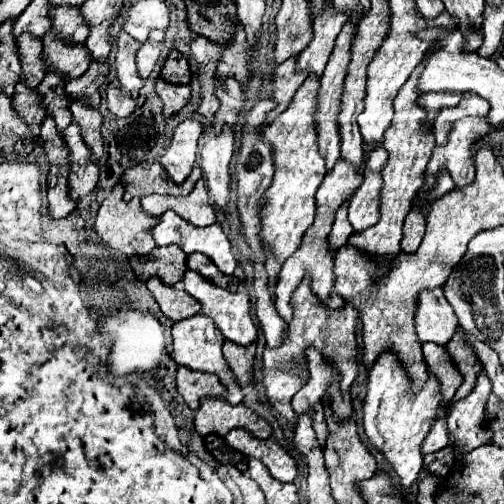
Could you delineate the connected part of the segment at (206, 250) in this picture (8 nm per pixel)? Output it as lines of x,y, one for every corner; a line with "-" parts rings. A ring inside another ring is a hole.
166,211
158,219
156,227
152,227
152,237
158,247
174,243
186,255
204,253
224,275
232,275
236,269
230,241
216,223
208,227
194,227
192,223
178,217
174,211

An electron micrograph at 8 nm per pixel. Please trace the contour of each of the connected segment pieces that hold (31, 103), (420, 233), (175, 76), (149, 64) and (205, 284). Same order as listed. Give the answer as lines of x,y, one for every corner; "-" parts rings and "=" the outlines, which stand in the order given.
24,81
16,85
16,91
12,95
12,107
14,111
18,111
18,115
26,121
28,127
40,125
46,117
46,111
40,107
40,101
38,101
38,91
28,89
=
412,209
406,219
404,219
404,237
402,237
402,251
404,253
414,253
418,249
418,245
422,243
422,237
424,237
424,231
426,231
426,219
420,211
=
172,51
160,71
160,77
170,83
188,83
190,81
188,61
178,51
=
152,31
152,35
148,35
148,39
140,45
138,53
136,53
136,65
138,65
138,73
142,79
146,79
162,51
162,39
164,39
164,31
=
186,271
184,279
182,279
182,289
184,289
188,295
192,295
194,299
200,301
202,313
204,313
206,317
212,317
212,321
216,323
216,327
222,331
222,335
224,335
228,341
232,341
232,343
236,343
236,345
250,345
250,343
256,341
258,331
256,331
256,325
254,325
254,321
252,321
252,317
250,317
250,297
248,297
246,291
236,291
236,293
232,293
232,291
220,289
220,287
216,287
214,283
210,283
208,279
204,279
202,275
198,275
198,273
194,273
194,271

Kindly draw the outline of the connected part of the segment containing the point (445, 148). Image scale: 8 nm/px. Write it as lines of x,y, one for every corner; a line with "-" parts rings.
468,117
460,119
460,123
452,125
452,131
448,133
446,145
436,145
432,151
432,157
428,161
428,179
424,183
424,191
434,183
434,175
440,167
446,167
456,183
456,187
462,187
466,183
472,183
474,179
474,161
468,161
472,157
470,149
480,135
490,131
490,123
486,117

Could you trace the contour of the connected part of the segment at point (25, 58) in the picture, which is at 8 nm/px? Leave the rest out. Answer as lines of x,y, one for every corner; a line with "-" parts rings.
20,35
16,43
18,43
16,53
20,55
22,65
22,77
28,83
28,87
38,87
42,77
46,75
42,63
42,39
36,39
32,35

